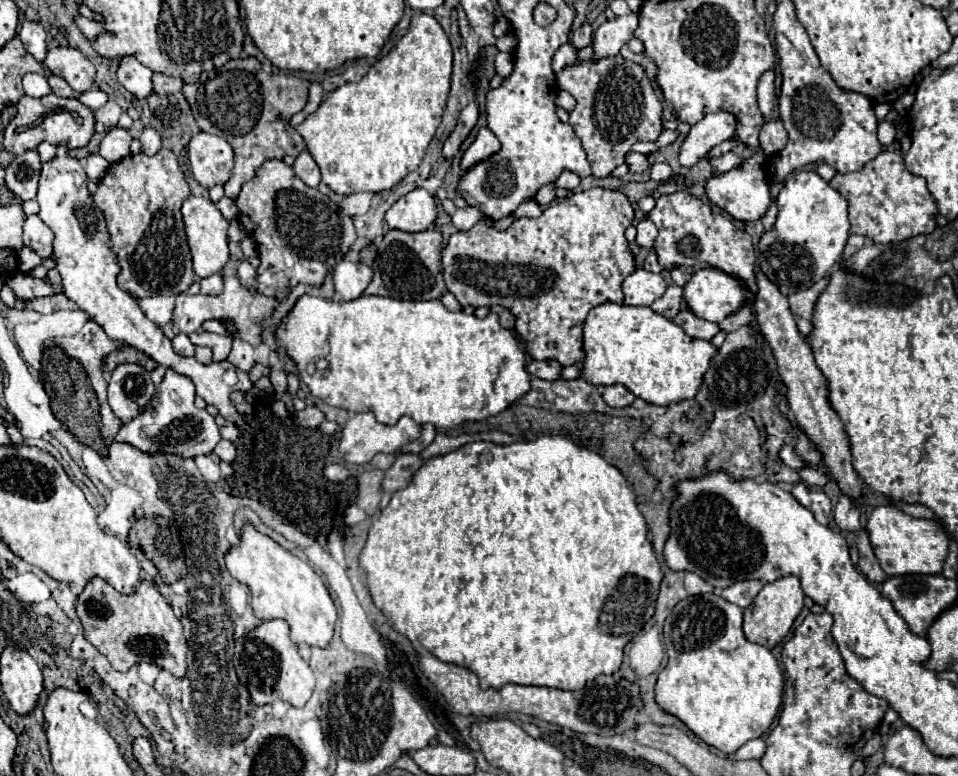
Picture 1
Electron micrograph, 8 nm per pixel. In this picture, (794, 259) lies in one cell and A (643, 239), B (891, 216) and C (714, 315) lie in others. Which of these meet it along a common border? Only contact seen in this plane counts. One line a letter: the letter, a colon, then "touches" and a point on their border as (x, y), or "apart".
A: apart
B: touches (847, 205)
C: apart

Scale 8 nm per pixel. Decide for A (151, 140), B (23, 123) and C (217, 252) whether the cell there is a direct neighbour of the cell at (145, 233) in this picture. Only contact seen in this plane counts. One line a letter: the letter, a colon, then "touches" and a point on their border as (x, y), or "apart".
A: touches (150, 155)
B: apart
C: touches (186, 236)

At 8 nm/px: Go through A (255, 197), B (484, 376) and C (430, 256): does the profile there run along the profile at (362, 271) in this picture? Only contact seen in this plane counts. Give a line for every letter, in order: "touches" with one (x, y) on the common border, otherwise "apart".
A: touches (336, 263)
B: touches (348, 300)
C: touches (370, 281)

